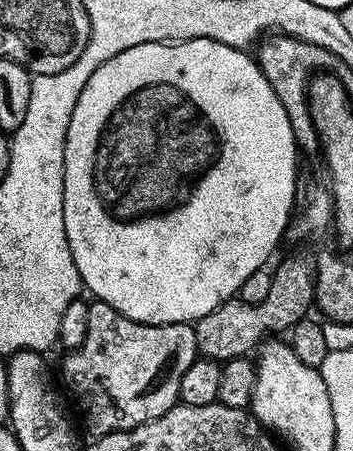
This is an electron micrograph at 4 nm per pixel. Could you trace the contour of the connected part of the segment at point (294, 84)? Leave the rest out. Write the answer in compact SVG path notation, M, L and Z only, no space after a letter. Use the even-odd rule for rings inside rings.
M270 35L257 46L256 60L264 79L276 91L276 99L284 107L288 115L288 123L292 123L292 135L297 143L301 156L318 157L320 153L320 138L314 120L310 114L310 102L308 100L308 86L310 78L319 71L333 70L336 59L324 47L316 47L312 43L304 43L295 37L285 35Z

